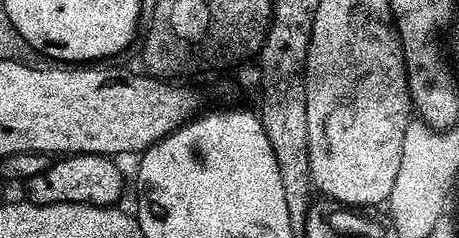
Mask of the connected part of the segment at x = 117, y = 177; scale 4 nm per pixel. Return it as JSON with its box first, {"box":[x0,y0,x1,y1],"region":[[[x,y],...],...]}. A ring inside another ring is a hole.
{"box":[26,155,122,207],"region":[[[67,155],[51,162],[44,173],[27,179],[26,199],[40,205],[60,205],[61,203],[83,203],[93,207],[113,207],[122,195],[122,171],[109,155]]]}

